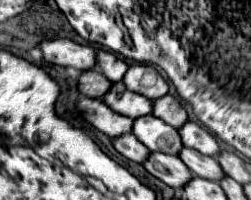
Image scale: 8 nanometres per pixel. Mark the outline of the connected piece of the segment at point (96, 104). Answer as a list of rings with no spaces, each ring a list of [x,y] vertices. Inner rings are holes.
[[[82,99],[78,103],[78,109],[82,111],[88,123],[92,123],[96,129],[106,133],[110,139],[116,139],[132,131],[134,119],[114,113],[102,99]]]

